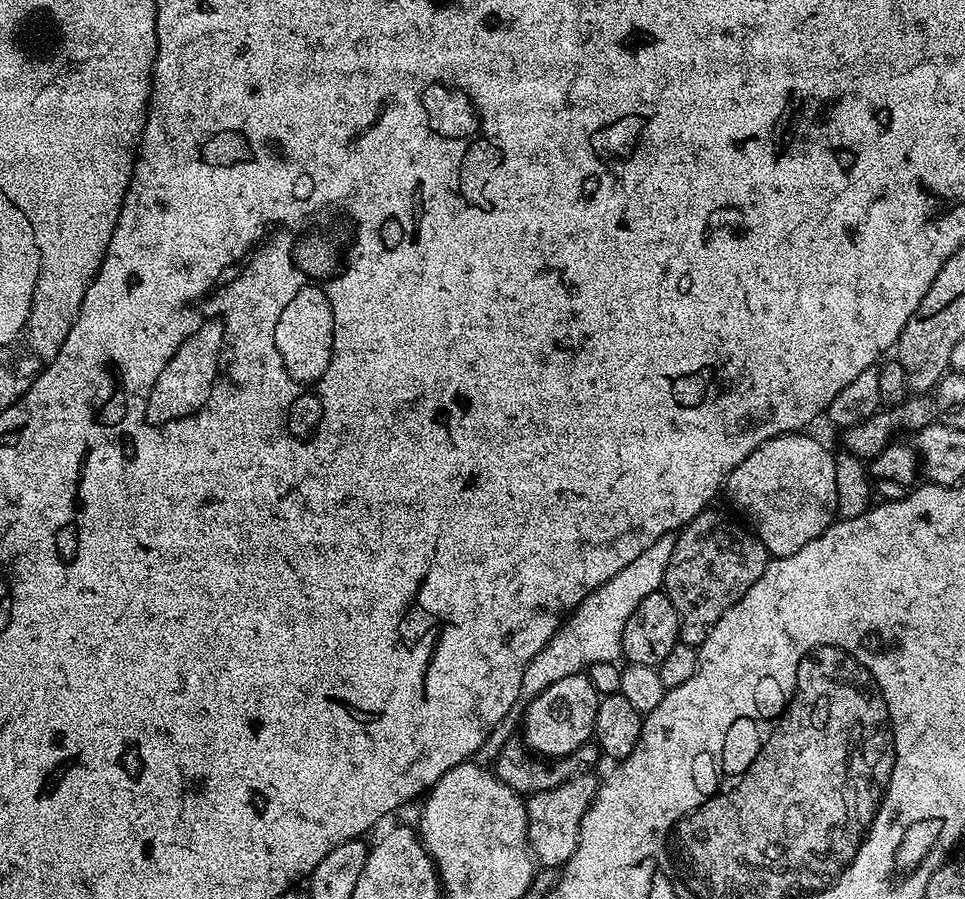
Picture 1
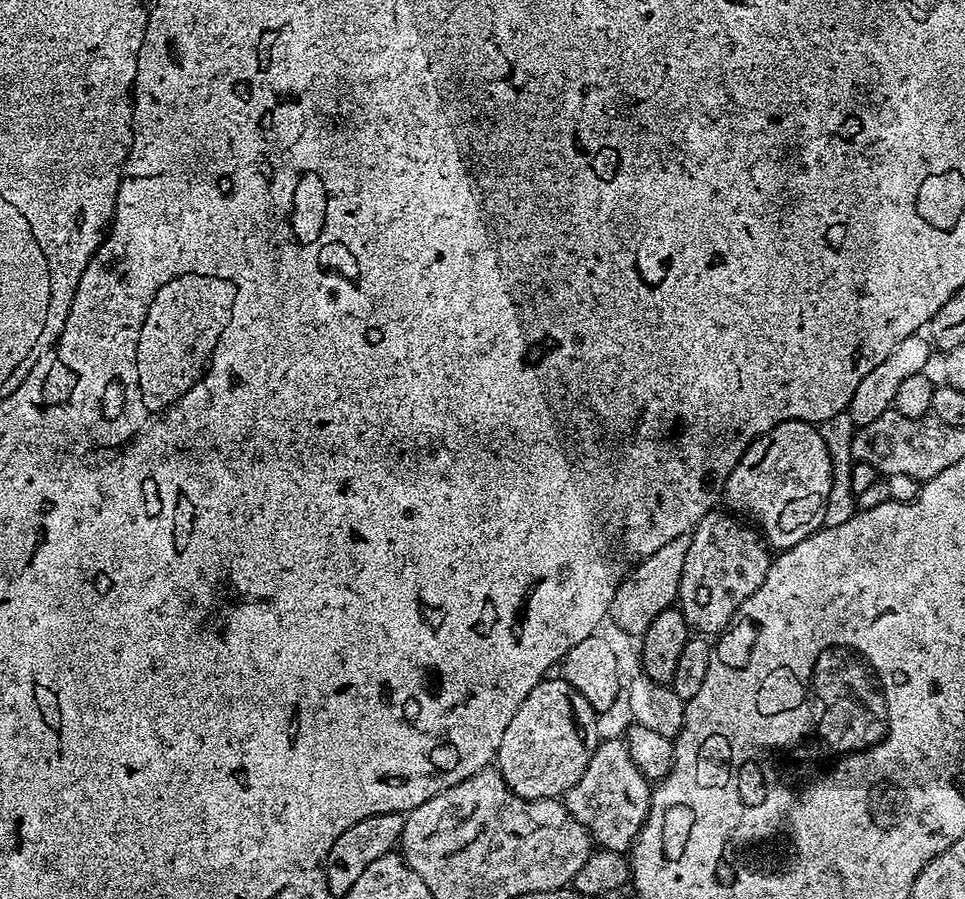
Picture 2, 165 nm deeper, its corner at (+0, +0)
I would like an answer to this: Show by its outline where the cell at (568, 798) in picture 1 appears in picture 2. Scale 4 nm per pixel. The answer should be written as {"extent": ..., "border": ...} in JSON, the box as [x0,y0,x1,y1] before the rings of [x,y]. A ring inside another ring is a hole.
{"extent":[562,738,652,854],"border":[[[604,738],[597,744],[582,778],[564,793],[562,803],[601,849],[624,854],[646,822],[648,809],[652,807],[652,788],[638,766],[634,766],[627,743],[623,739]]]}

